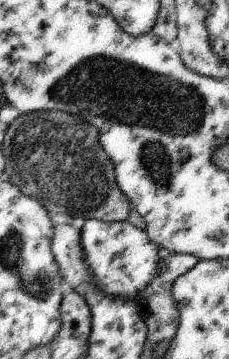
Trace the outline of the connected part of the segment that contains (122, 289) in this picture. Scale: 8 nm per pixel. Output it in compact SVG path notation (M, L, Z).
M92 218L87 220L82 231L87 260L99 288L111 296L136 301L157 274L157 263L160 261L157 243L150 239L146 230L126 221L110 223Z

